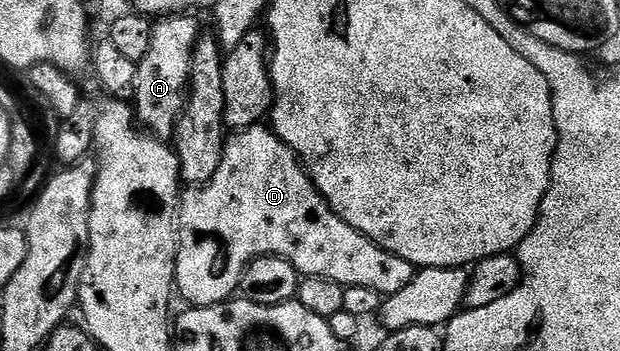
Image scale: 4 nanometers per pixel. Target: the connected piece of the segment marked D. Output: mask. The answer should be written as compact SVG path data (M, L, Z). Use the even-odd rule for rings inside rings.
M270 126L243 128L227 139L220 170L216 170L207 184L187 187L181 193L176 224L176 292L187 300L187 305L196 308L225 304L231 299L239 291L244 270L257 256L283 256L303 277L324 278L343 288L368 286L368 290L376 290L384 298L396 294L396 290L404 290L416 275L412 262L385 252L331 210L318 193L318 187L310 181L302 161Z

